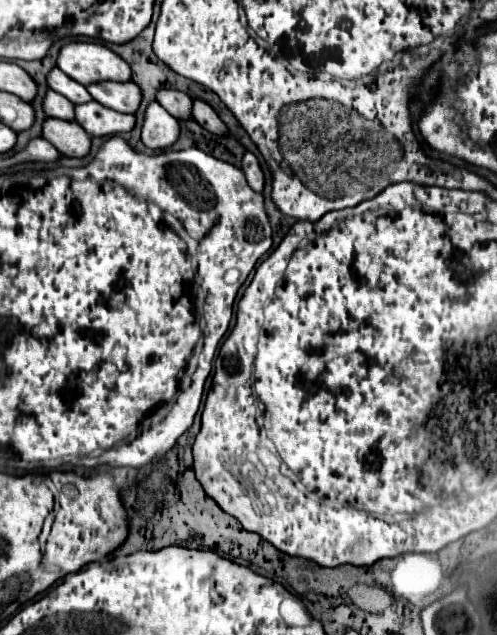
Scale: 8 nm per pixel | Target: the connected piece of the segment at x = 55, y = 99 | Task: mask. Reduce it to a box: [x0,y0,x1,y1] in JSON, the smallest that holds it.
[42,90,74,120]

